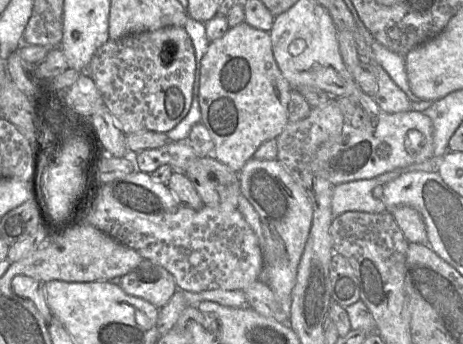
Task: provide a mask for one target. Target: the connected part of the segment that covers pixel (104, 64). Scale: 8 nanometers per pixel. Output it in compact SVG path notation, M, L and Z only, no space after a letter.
M167 26L156 30L133 33L120 39L109 39L97 49L87 67L104 105L127 135L140 130L168 133L190 110L195 78L195 51L183 27Z

